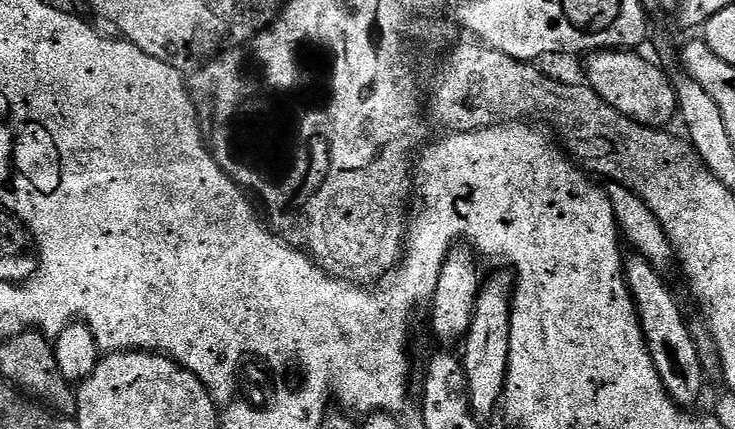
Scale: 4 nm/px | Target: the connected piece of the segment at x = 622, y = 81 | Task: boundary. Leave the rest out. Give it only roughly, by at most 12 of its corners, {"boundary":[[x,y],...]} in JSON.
{"boundary":[[636,50],[591,53],[587,85],[623,116],[663,129],[669,73]]}

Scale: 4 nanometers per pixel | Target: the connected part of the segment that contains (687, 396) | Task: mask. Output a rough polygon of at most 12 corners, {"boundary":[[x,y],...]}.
{"boundary":[[645,256],[624,280],[650,358],[672,400],[704,388],[696,340],[675,294]]}

